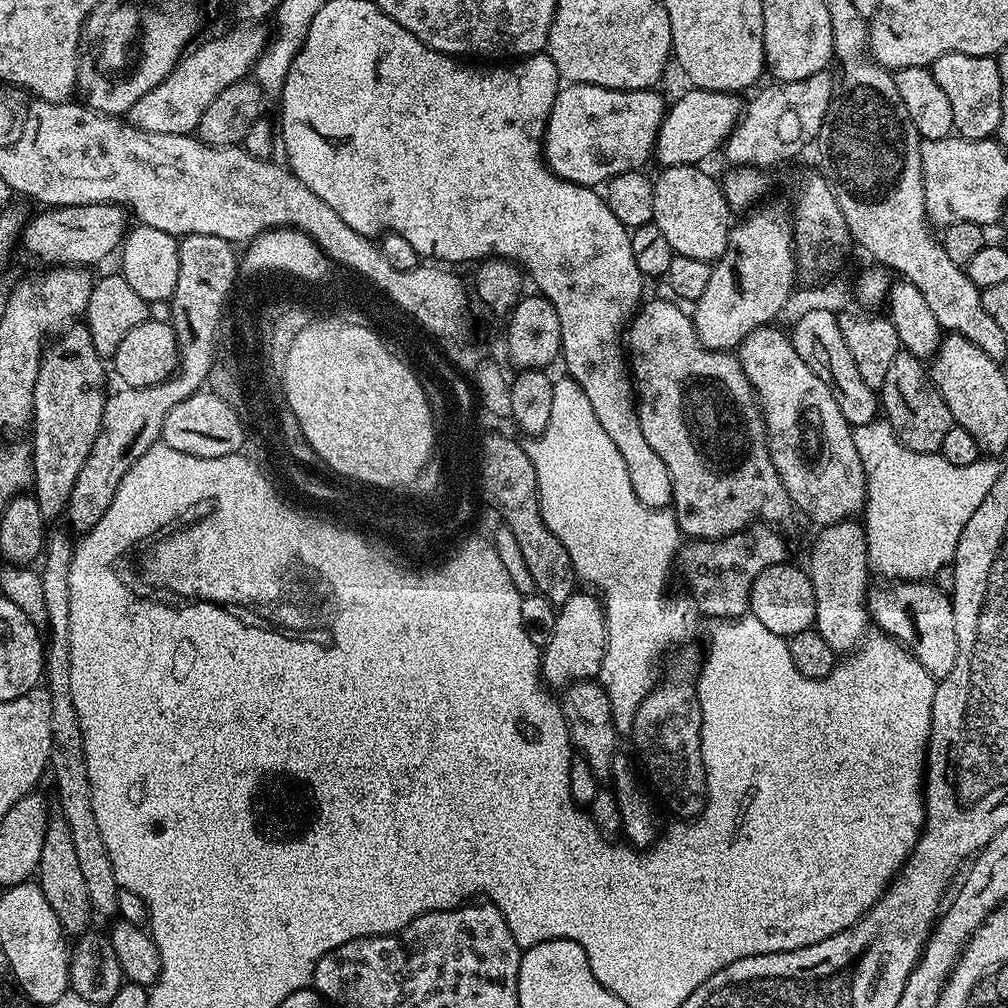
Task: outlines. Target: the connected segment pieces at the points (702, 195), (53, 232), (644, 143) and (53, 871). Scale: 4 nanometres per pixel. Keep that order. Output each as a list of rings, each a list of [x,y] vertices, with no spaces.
[[[679,164],[664,168],[661,176],[655,177],[652,223],[662,230],[675,255],[715,262],[728,248],[734,212],[726,202],[721,181],[704,170],[695,164]]]
[[[83,204],[48,208],[41,216],[27,221],[22,233],[22,248],[36,260],[49,260],[52,266],[93,266],[121,247],[126,235],[125,209],[119,204]]]
[[[568,84],[561,87],[552,113],[548,115],[548,127],[544,130],[544,162],[548,169],[563,180],[589,186],[600,186],[623,172],[643,169],[644,163],[653,159],[658,130],[666,111],[666,100],[658,93],[656,90],[623,92],[593,84]]]
[[[59,814],[53,815],[49,819],[46,826],[46,838],[42,838],[38,883],[46,902],[50,902],[50,910],[54,910],[60,927],[69,937],[76,938],[89,931],[88,923],[94,919],[90,894],[86,891],[86,881],[82,878],[82,869],[80,869],[78,857],[74,851],[70,826]]]

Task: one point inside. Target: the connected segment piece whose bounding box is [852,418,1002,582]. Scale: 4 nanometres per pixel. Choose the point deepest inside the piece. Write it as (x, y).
(918, 504)

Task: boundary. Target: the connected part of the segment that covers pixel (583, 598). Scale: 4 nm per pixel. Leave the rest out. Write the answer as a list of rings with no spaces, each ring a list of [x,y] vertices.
[[[578,590],[573,596],[566,598],[566,602],[559,605],[556,613],[554,634],[550,634],[550,642],[542,649],[542,675],[545,685],[563,690],[577,680],[599,677],[607,641],[608,627],[601,597],[588,590]]]

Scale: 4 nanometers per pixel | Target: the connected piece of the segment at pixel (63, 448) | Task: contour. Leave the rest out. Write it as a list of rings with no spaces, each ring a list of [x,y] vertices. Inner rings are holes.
[[[77,322],[55,342],[45,347],[40,357],[38,378],[34,382],[34,406],[30,433],[30,459],[32,461],[31,491],[42,510],[42,518],[52,522],[65,515],[74,478],[98,438],[102,424],[105,361],[94,350],[87,327]],[[60,340],[60,341],[59,341]],[[56,343],[57,344],[52,344]]]

